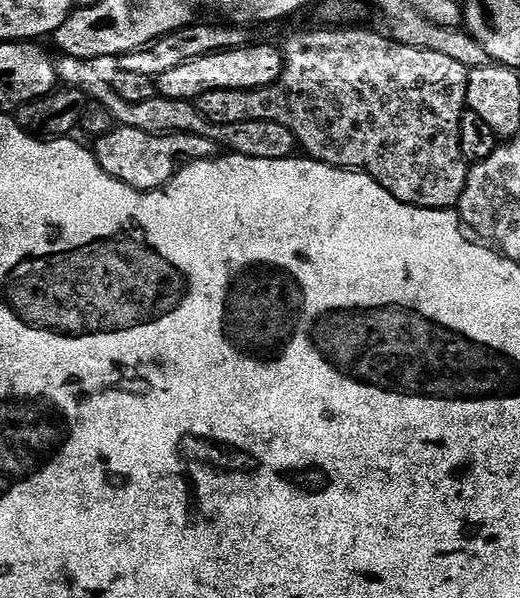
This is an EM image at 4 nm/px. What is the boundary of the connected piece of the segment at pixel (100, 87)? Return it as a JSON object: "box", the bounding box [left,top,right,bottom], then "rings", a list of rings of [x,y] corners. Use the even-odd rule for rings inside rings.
{"box":[57,55,296,161],"rings":[[[62,55],[57,60],[58,81],[63,88],[72,91],[83,91],[87,100],[100,104],[114,118],[120,127],[144,129],[144,133],[153,135],[199,135],[216,141],[219,148],[235,155],[276,161],[288,159],[295,154],[296,140],[284,125],[276,125],[276,121],[240,121],[240,125],[216,125],[199,113],[193,102],[172,101],[163,95],[155,95],[152,101],[124,101],[120,93],[116,93],[113,82],[109,78],[101,79],[93,62],[89,59]]]}

